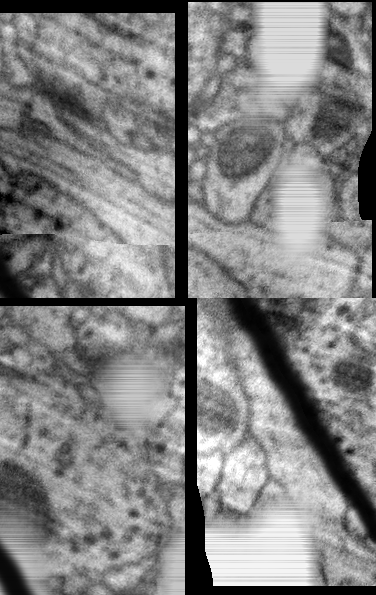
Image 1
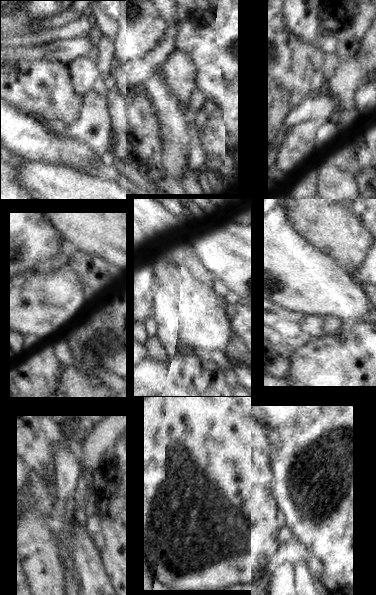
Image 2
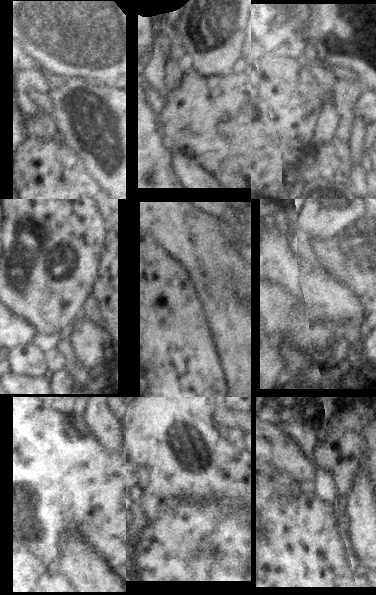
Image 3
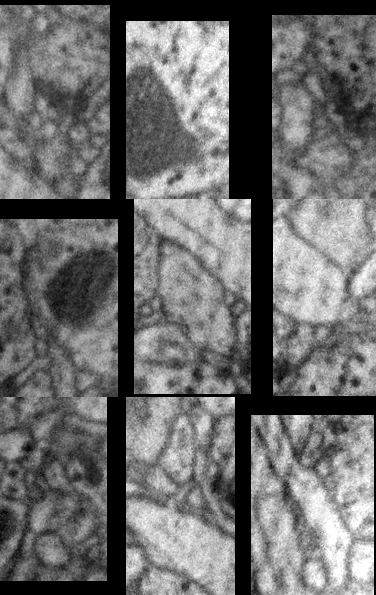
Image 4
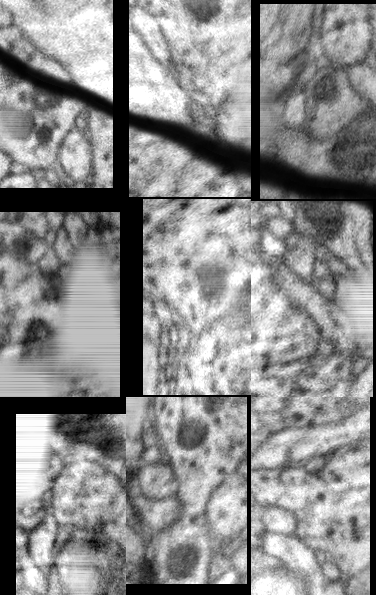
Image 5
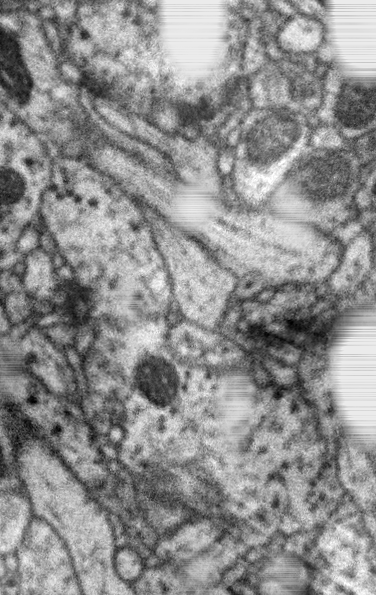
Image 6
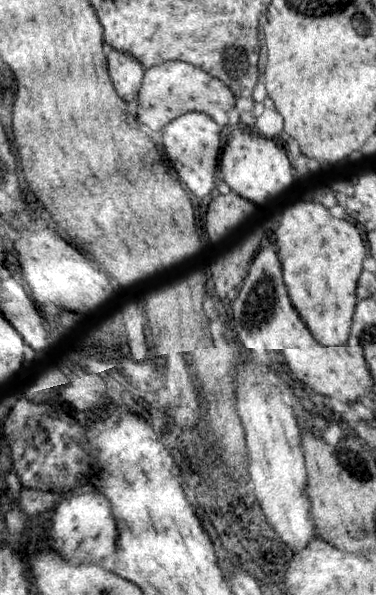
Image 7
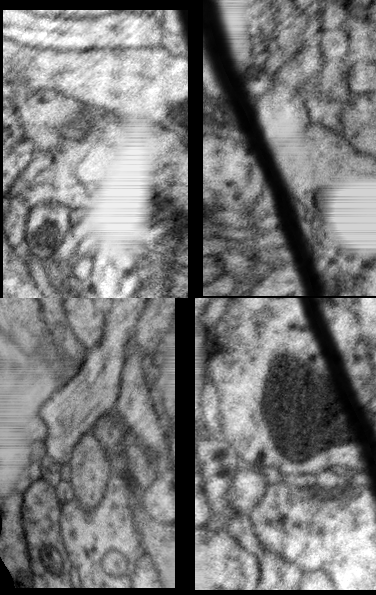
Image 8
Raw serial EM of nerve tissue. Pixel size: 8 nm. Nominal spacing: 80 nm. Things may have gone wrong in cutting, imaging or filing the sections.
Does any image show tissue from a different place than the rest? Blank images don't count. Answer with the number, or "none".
7

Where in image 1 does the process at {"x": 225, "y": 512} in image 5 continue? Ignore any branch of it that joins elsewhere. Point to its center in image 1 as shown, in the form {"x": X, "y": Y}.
{"x": 22, "y": 461}

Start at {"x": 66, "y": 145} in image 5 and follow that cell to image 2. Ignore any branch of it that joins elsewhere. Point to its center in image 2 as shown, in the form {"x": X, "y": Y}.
{"x": 39, "y": 371}

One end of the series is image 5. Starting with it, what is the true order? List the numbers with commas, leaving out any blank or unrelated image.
5, 3, 6, 1, 4, 2, 8

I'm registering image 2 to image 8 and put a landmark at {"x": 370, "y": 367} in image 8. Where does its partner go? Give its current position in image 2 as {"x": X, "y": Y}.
{"x": 276, "y": 477}

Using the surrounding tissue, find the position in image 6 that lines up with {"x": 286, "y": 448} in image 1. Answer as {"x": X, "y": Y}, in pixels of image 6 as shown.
{"x": 51, "y": 492}

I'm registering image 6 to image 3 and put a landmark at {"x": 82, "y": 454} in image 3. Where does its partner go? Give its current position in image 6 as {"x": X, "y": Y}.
{"x": 24, "y": 388}

